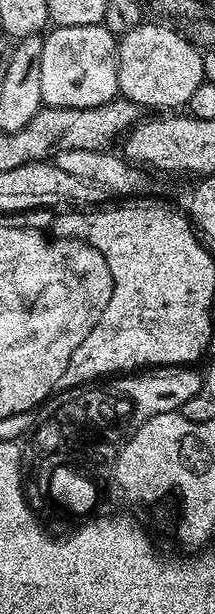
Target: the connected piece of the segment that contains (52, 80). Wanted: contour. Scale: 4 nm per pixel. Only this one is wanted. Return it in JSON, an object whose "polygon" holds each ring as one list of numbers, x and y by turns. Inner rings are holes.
{"polygon":[[103,23,93,24,92,26,68,26,67,28,55,27,54,32,45,33,42,45,44,54,40,54,40,94,42,103,48,108,95,108,104,106,109,100,115,99,119,95,118,91,118,40,116,36,105,28]]}

